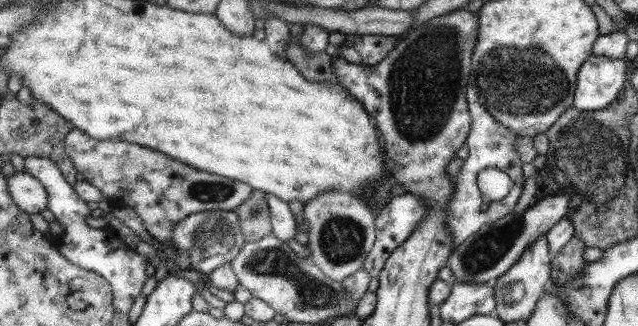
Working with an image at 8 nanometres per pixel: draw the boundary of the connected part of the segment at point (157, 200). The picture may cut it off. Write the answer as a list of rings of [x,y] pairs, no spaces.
[[[74,127],[65,137],[65,153],[69,156],[69,160],[73,162],[77,173],[85,177],[85,182],[90,183],[94,188],[98,187],[102,197],[109,199],[117,206],[129,207],[134,210],[141,219],[146,233],[160,245],[163,244],[173,249],[175,249],[175,246],[170,241],[172,231],[184,217],[192,215],[192,213],[215,210],[234,213],[234,210],[242,206],[244,201],[249,201],[250,193],[255,191],[252,186],[248,186],[244,182],[196,170],[192,166],[175,159],[168,159],[167,155],[162,155],[162,153],[152,151],[152,149],[146,149],[134,142],[120,141],[116,137],[96,141],[82,130]]]

